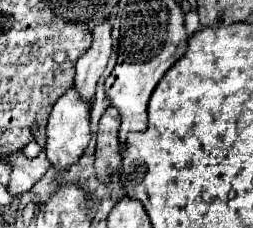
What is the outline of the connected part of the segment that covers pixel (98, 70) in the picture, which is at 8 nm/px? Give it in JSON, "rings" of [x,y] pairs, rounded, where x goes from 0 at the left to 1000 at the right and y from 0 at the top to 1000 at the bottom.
{"rings":[[[407,101],[375,118],[368,197],[336,241],[304,259],[304,285],[296,285],[304,320],[296,320],[289,382],[312,408],[312,425],[352,461],[368,461],[375,443],[375,373],[423,294],[431,241],[439,241],[439,118],[431,101]]]}

